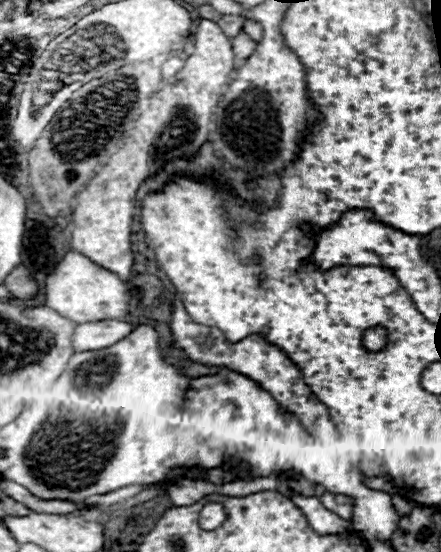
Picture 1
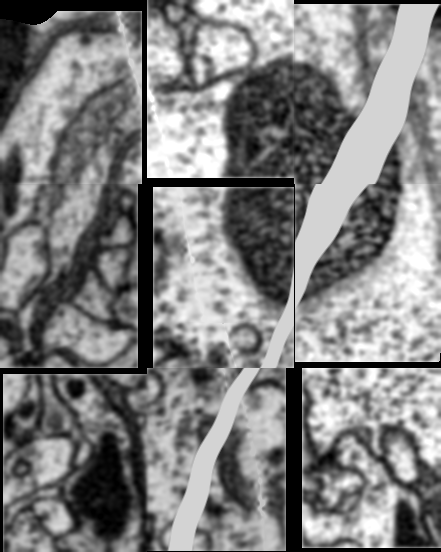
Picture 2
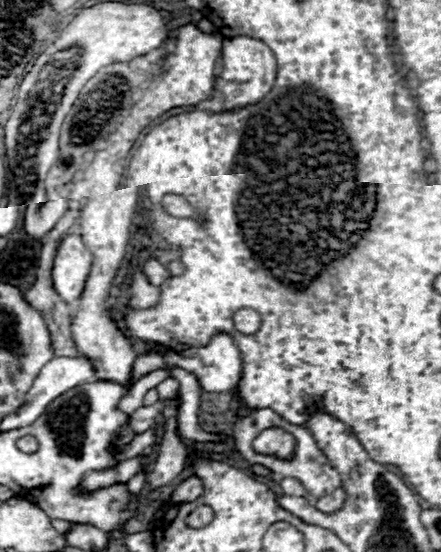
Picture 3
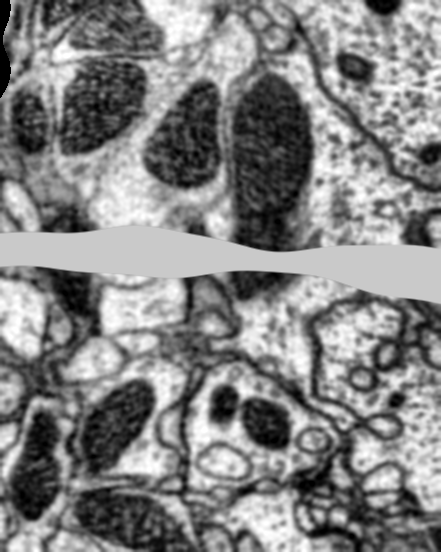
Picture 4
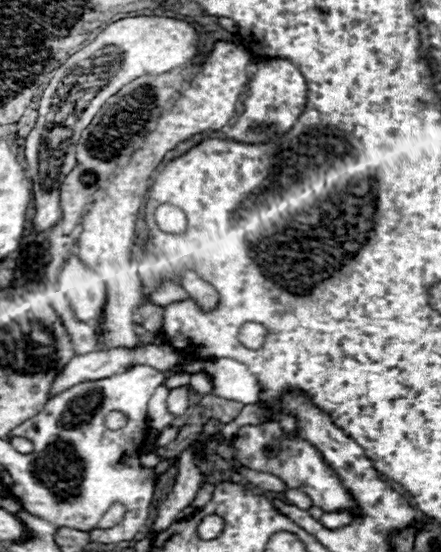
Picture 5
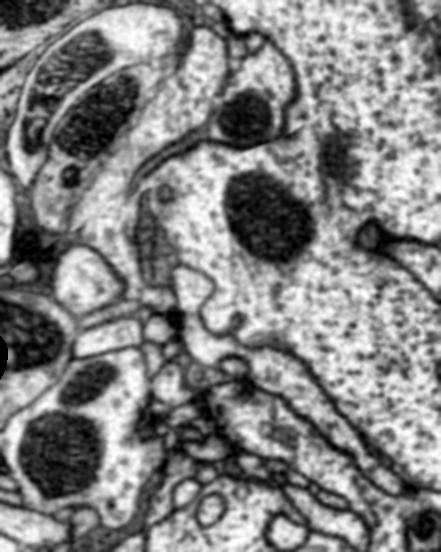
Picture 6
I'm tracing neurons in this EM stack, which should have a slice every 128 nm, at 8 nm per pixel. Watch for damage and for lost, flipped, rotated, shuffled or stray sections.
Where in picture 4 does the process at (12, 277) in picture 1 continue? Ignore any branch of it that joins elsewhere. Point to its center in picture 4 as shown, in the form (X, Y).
(62, 330)

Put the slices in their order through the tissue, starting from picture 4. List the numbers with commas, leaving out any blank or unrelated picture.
4, 1, 6, 5, 3, 2

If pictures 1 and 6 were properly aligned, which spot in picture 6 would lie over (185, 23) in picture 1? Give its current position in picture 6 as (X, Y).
(185, 29)

